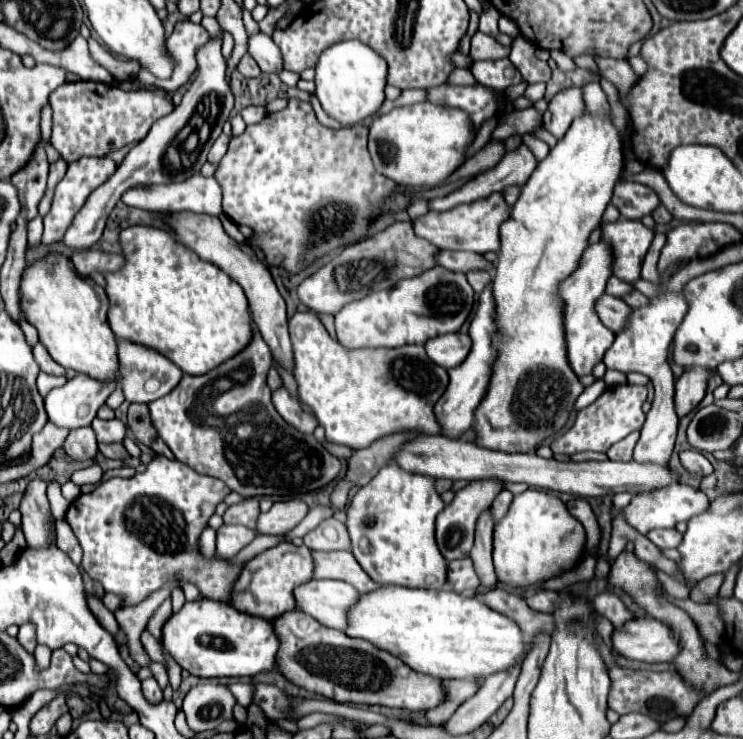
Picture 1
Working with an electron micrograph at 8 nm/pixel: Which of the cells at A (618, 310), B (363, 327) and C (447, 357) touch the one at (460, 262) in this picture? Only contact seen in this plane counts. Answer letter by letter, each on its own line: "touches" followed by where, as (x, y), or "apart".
A: apart
B: touches (450, 269)
C: apart

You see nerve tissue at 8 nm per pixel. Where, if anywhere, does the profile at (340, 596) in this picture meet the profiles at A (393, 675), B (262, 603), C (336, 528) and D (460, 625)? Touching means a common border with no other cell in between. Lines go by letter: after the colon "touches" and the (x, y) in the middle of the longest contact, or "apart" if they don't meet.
A: touches (318, 621)
B: touches (294, 590)
C: apart
D: touches (349, 608)

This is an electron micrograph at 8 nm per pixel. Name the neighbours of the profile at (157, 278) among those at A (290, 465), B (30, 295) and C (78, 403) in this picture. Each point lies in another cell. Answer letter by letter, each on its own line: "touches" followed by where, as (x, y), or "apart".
A: touches (223, 361)
B: touches (107, 315)
C: apart

